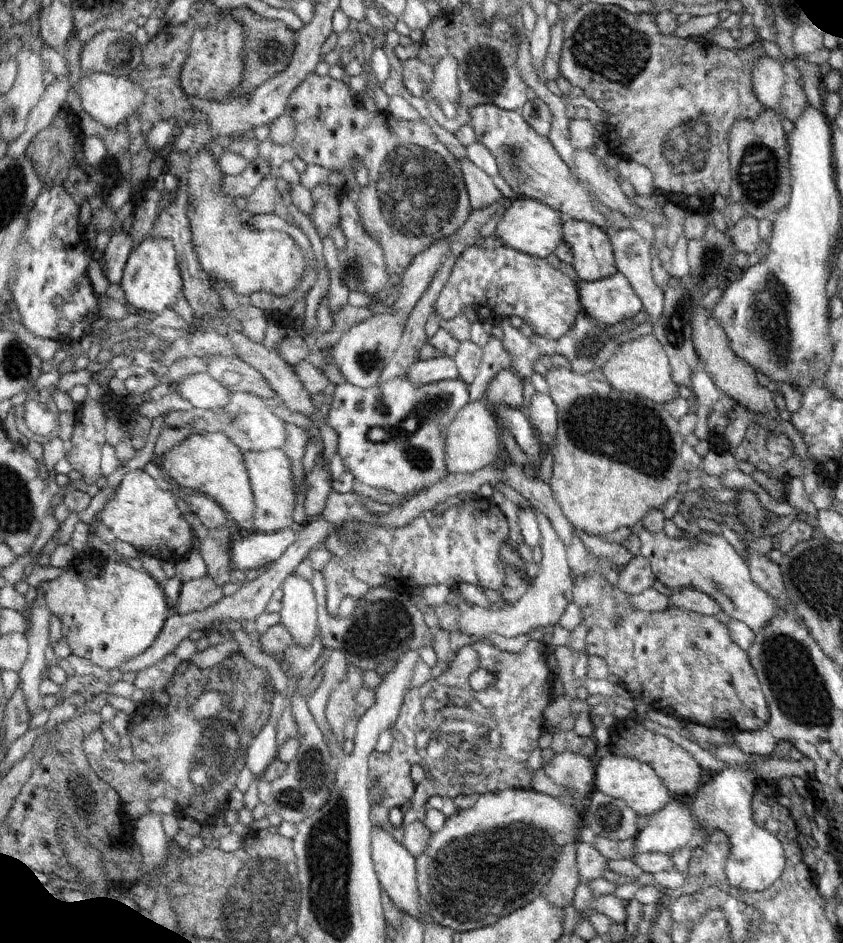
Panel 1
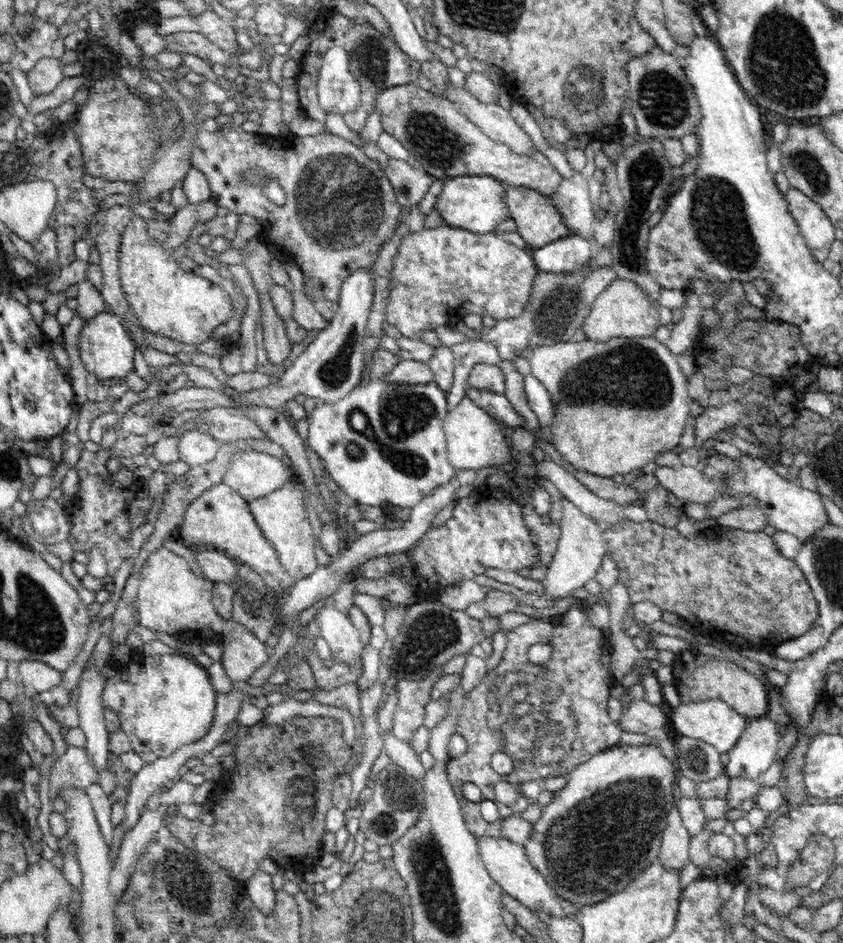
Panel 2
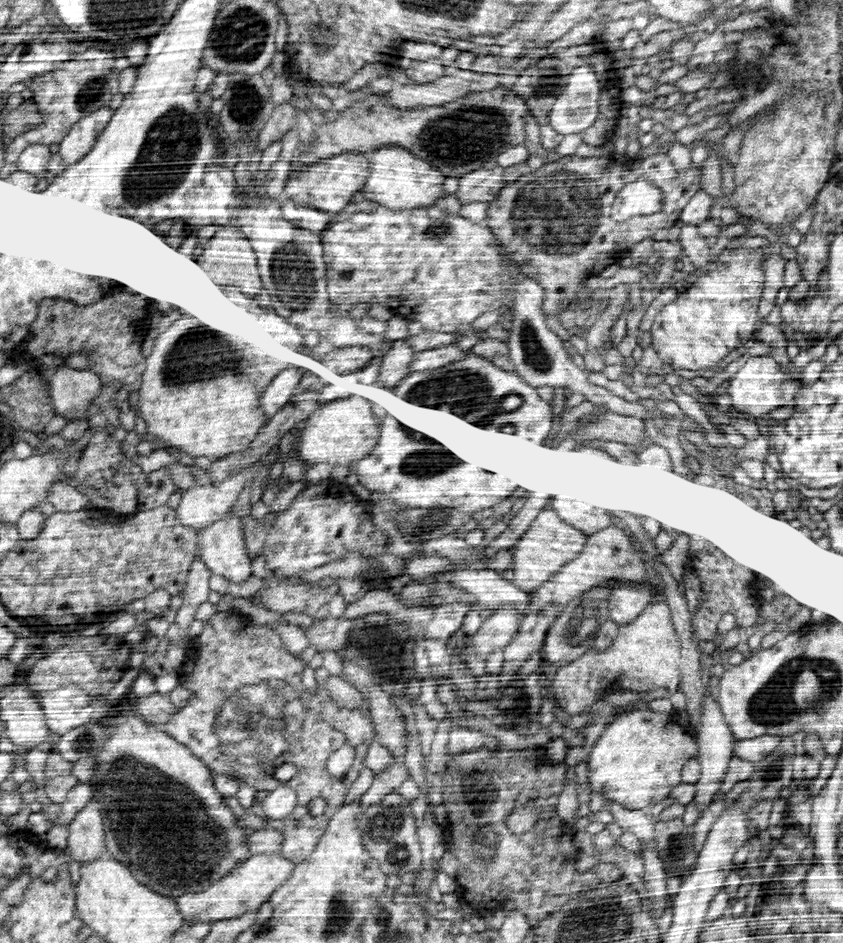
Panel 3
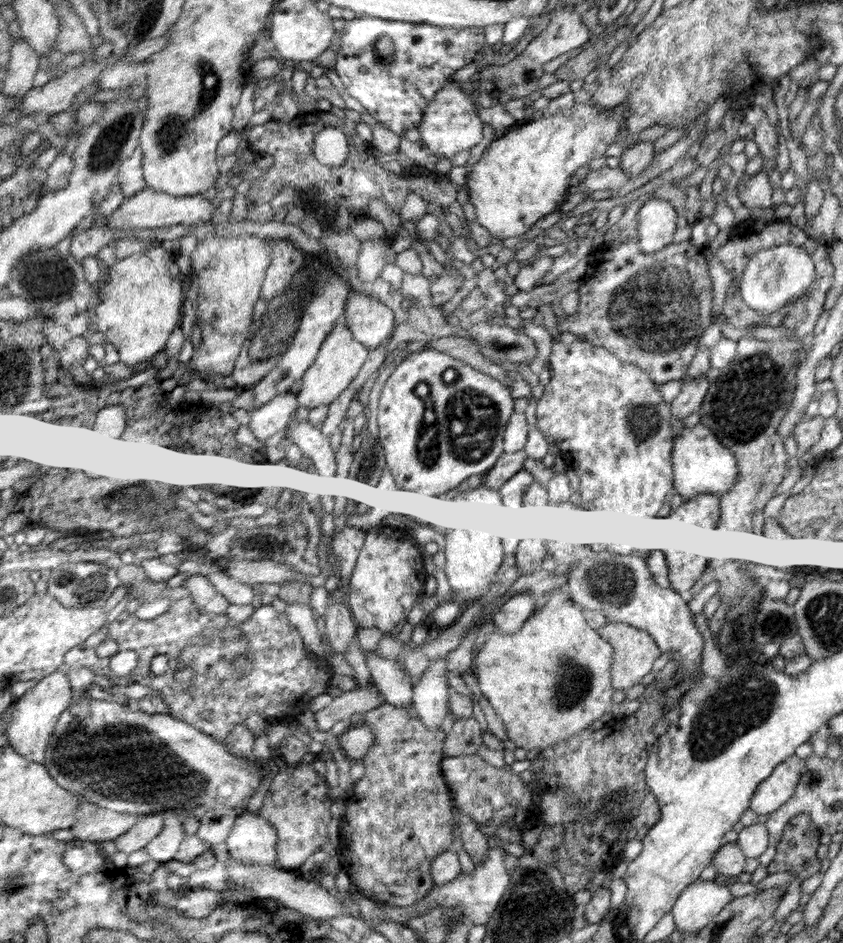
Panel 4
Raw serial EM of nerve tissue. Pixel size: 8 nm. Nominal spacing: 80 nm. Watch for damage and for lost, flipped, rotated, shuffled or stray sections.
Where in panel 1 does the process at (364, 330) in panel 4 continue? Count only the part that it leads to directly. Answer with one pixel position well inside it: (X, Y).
(255, 427)

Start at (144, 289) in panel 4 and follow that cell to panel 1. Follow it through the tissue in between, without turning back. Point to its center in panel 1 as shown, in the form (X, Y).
(111, 611)

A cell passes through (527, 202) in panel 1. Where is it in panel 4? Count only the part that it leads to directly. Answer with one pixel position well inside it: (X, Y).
(704, 467)

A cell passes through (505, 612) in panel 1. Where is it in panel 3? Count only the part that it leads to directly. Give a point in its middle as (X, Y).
(222, 546)

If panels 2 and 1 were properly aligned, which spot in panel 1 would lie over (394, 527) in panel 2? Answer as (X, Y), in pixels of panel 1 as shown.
(383, 512)

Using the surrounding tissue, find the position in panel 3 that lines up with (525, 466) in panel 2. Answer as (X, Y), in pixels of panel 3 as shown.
(291, 456)

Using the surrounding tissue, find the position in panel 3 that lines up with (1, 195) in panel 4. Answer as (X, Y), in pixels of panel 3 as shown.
(752, 878)

